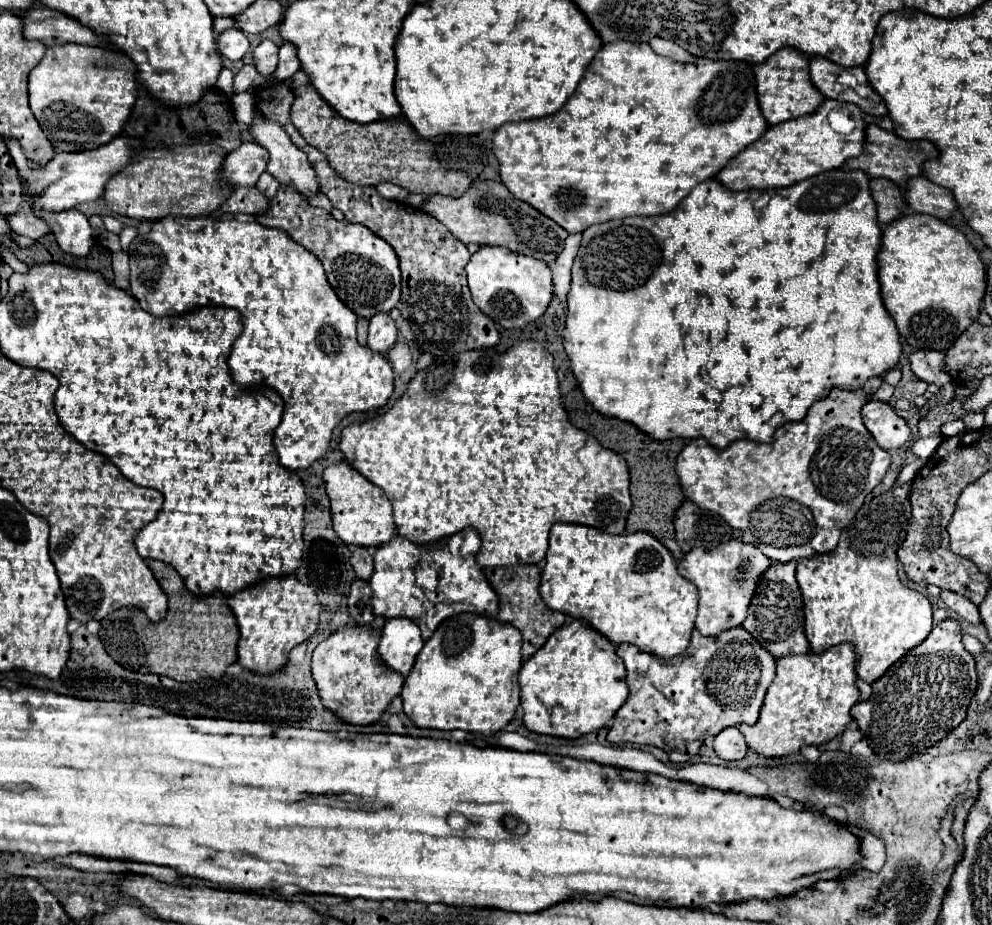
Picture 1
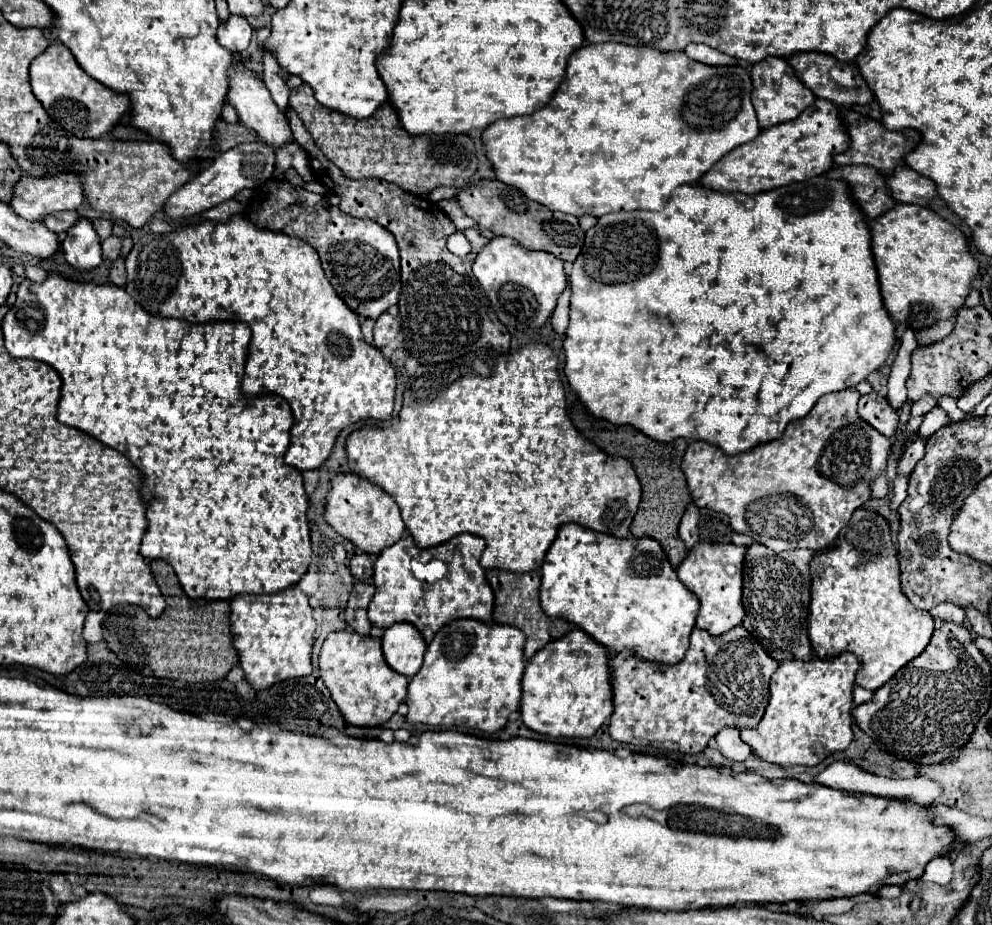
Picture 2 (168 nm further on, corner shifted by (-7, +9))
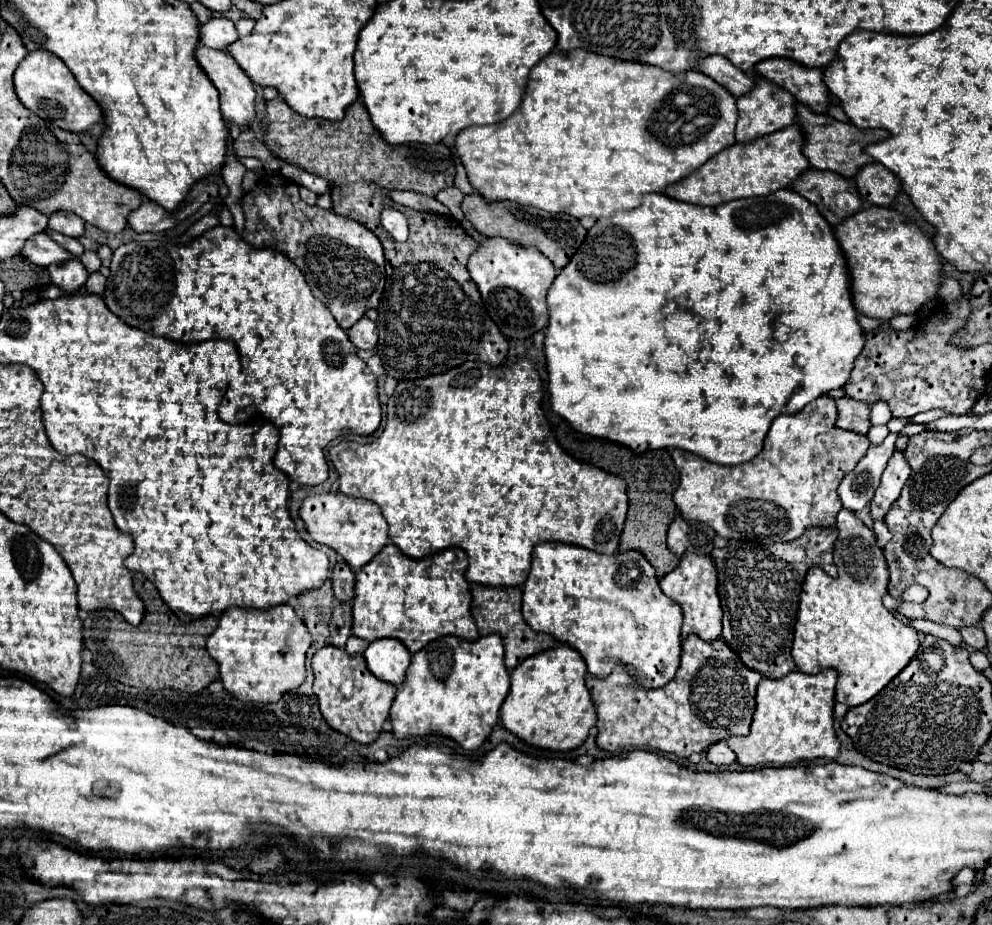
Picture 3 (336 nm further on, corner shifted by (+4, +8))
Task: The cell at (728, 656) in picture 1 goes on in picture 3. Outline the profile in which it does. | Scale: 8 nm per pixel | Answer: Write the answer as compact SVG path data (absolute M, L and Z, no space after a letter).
M696 634L684 638L680 668L662 688L640 688L634 676L620 666L606 678L588 674L586 686L598 712L596 744L608 752L648 748L688 758L718 740L736 734L746 736L756 708L756 688L762 678L760 672L744 666L722 638L704 642Z

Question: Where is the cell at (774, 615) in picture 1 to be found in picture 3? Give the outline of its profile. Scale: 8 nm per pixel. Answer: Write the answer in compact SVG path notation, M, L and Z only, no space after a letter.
M808 528L800 540L788 544L760 546L730 540L724 548L712 550L718 568L718 594L724 610L722 638L738 652L748 668L766 678L778 678L796 670L790 648L798 616L798 594L810 566L820 566L830 576L836 576L836 566L832 562L834 540L836 528Z

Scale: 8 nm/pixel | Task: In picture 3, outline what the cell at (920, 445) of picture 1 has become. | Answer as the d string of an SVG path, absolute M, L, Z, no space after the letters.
M896 450L892 454L892 458L888 460L888 466L882 474L880 486L876 488L876 494L870 502L870 514L872 514L874 520L886 516L890 504L898 498L898 494L900 494L902 486L906 484L908 476L910 476L910 466L908 466L904 454Z

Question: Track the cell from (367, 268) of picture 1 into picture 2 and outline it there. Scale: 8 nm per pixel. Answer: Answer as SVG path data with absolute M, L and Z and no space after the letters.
M269 179L255 189L247 219L255 227L285 233L309 243L323 265L335 293L363 319L377 319L387 307L397 303L401 291L399 279L399 249L395 237L375 221L357 219L329 205L327 197L311 193L303 187L293 187L285 179Z

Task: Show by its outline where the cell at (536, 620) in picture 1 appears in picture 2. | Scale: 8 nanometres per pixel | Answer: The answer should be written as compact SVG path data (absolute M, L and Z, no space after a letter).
M489 569L485 571L485 577L493 589L495 595L495 607L493 607L493 623L499 625L511 625L517 627L525 633L527 641L523 645L523 655L525 659L531 659L539 649L543 649L549 641L555 641L559 637L563 637L567 631L573 629L571 623L563 621L563 619L555 619L555 617L547 617L541 611L539 605L539 585L541 585L541 577L537 571L531 573L523 573L523 575L513 575L509 571L501 571L501 569Z

